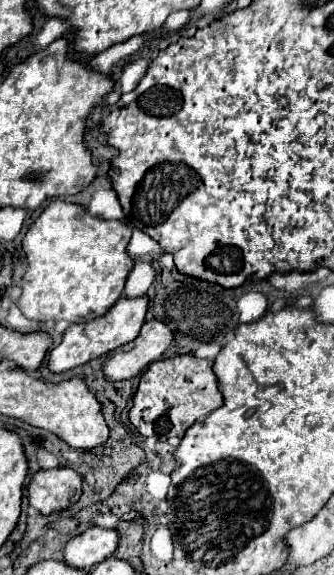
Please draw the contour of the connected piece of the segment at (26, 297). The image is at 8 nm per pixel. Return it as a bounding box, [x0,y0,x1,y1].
[17,200,133,324]

